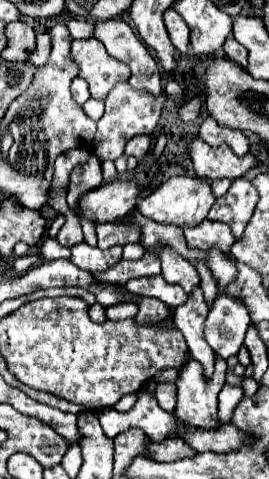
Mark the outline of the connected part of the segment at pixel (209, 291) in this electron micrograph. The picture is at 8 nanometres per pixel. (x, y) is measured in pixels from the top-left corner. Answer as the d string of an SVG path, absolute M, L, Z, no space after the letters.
M196 266L196 268L198 268L198 274L200 274L200 278L202 278L200 288L202 288L202 292L204 292L204 300L208 302L208 306L212 306L214 298L218 298L214 276L212 276L212 272L210 272L206 266Z

